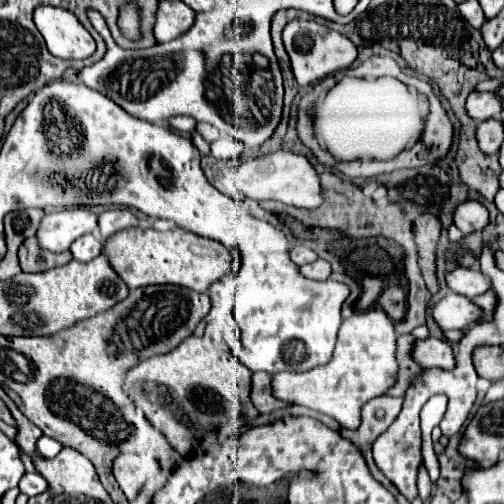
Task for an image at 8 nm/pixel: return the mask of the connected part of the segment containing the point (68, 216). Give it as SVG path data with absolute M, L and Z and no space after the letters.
M74 208L46 214L40 222L36 238L40 248L60 254L66 252L76 238L92 234L94 230L96 214L92 214L88 208Z

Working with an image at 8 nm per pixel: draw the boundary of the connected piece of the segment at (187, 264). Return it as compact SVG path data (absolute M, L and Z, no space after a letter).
M126 228L112 234L104 242L102 254L112 264L112 270L122 276L130 290L150 284L178 284L196 292L208 292L208 286L232 272L230 252L216 240L196 236L186 230L158 232L152 228Z

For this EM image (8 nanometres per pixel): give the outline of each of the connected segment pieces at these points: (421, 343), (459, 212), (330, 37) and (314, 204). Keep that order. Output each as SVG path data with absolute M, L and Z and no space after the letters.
M428 336L426 340L416 340L412 348L412 358L416 358L416 364L420 364L420 368L454 368L454 354L450 344L434 336Z
M466 200L460 202L454 210L454 224L464 232L470 234L474 230L484 228L488 222L488 210L476 202L476 200Z
M292 20L286 24L282 36L284 36L286 52L292 62L292 72L300 86L310 86L312 82L322 80L324 76L336 70L348 68L356 60L356 54L358 54L356 46L346 36L314 20Z
M276 150L264 156L258 156L248 162L238 164L238 174L234 170L232 174L234 184L244 196L252 200L278 200L288 206L298 206L298 208L318 208L322 204L320 196L320 182L314 166L300 154L286 152L286 150Z

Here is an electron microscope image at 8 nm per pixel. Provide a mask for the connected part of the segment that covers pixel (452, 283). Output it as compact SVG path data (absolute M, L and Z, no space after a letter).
M456 268L446 274L446 286L456 294L472 298L476 294L486 292L490 288L490 280L478 268Z

